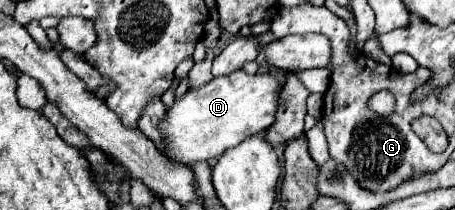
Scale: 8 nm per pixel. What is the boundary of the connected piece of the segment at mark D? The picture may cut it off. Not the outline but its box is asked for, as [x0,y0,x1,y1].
[159,70,281,164]

